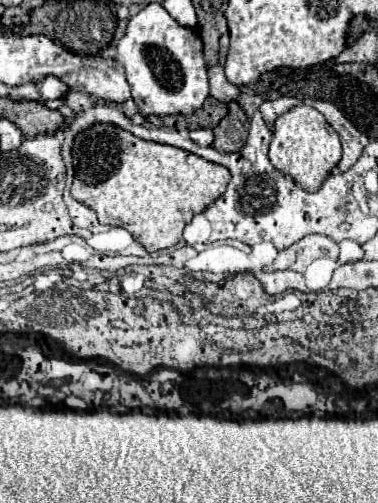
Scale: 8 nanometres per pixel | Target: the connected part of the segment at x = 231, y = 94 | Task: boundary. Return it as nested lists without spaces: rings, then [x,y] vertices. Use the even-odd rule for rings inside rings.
[[[225,34],[221,38],[221,50],[219,50],[219,62],[217,66],[209,68],[209,84],[211,84],[211,96],[221,100],[221,102],[231,102],[231,100],[239,100],[241,96],[241,90],[237,86],[233,86],[227,78],[225,78],[225,72],[223,72],[223,66],[225,66],[225,56],[227,56],[227,50],[229,50],[229,36]]]

